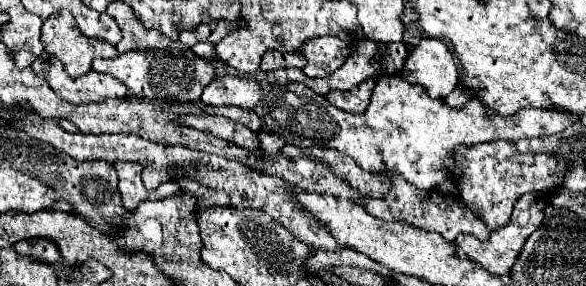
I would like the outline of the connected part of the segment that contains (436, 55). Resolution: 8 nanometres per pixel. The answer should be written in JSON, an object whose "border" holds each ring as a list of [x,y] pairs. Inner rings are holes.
{"border":[[[423,39],[413,49],[401,77],[419,83],[433,99],[445,99],[459,83],[453,57],[439,39]]]}

